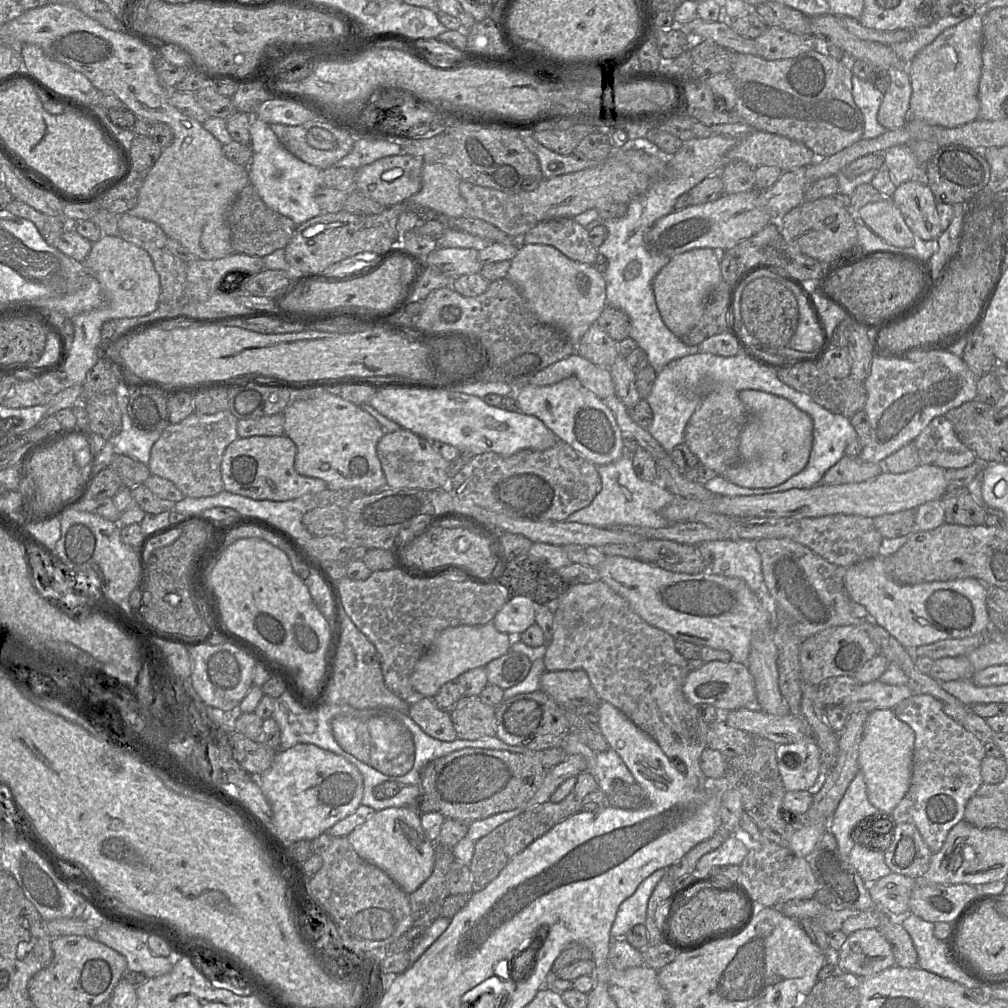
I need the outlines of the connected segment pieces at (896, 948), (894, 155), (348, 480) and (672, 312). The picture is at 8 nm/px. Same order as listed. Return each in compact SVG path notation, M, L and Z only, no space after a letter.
M883 913L877 929L889 942L895 956L895 965L903 968L917 966L916 949L908 932L902 926L899 916Z
M905 144L885 150L884 165L889 170L896 187L907 181L929 184L925 165L919 164L914 153Z
M325 391L324 393L316 397L304 400L296 400L293 403L289 403L289 405L283 411L283 414L284 414L284 434L288 436L295 443L297 447L294 467L295 470L300 475L322 479L326 482L327 488L334 491L351 489L351 490L360 490L365 494L370 494L387 485L386 478L381 467L381 462L378 458L376 450L377 444L381 439L381 437L385 434L385 432L381 427L381 425L379 424L379 422L371 414L361 409L361 407L348 400L343 399L338 395Z
M696 248L669 259L655 276L652 287L662 320L673 334L682 338L697 325L708 298L722 280L720 253L714 249Z

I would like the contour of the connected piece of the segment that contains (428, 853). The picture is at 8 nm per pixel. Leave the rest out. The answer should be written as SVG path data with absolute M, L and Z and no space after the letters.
M392 807L374 812L347 839L363 860L385 872L408 895L415 892L432 874L434 842L426 836L420 814L410 807Z

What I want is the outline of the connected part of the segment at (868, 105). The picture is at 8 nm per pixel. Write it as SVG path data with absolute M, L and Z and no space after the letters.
M852 76L852 96L864 119L863 139L876 138L886 132L878 122L878 111L883 94L870 82Z

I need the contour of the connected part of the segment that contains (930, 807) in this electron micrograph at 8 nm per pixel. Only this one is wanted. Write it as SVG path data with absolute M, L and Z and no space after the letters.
M912 694L893 711L914 731L915 743L910 787L892 817L896 824L914 825L934 854L942 848L950 829L963 820L968 800L984 783L981 777L981 763L986 756L984 746L962 724L950 718L931 695Z

